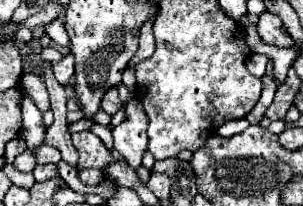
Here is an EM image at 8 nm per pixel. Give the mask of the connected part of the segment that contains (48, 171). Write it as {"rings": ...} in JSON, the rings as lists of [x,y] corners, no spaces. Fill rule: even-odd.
{"rings":[[[38,164],[38,166],[32,170],[32,174],[34,174],[36,182],[42,182],[42,180],[46,180],[46,178],[56,176],[56,174],[58,174],[58,170],[56,170],[56,166],[54,166],[54,164],[44,164],[44,166],[40,166],[40,164]]]}

